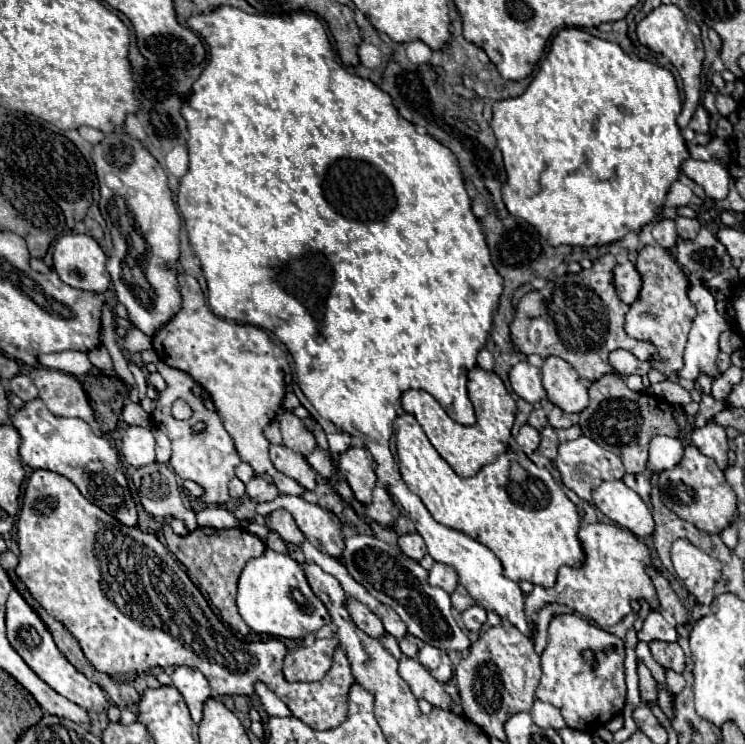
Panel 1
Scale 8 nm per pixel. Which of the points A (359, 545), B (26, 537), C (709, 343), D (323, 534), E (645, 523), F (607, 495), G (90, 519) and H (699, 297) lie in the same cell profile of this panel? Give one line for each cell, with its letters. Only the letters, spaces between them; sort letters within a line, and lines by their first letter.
A
B G
C H
D
E F

